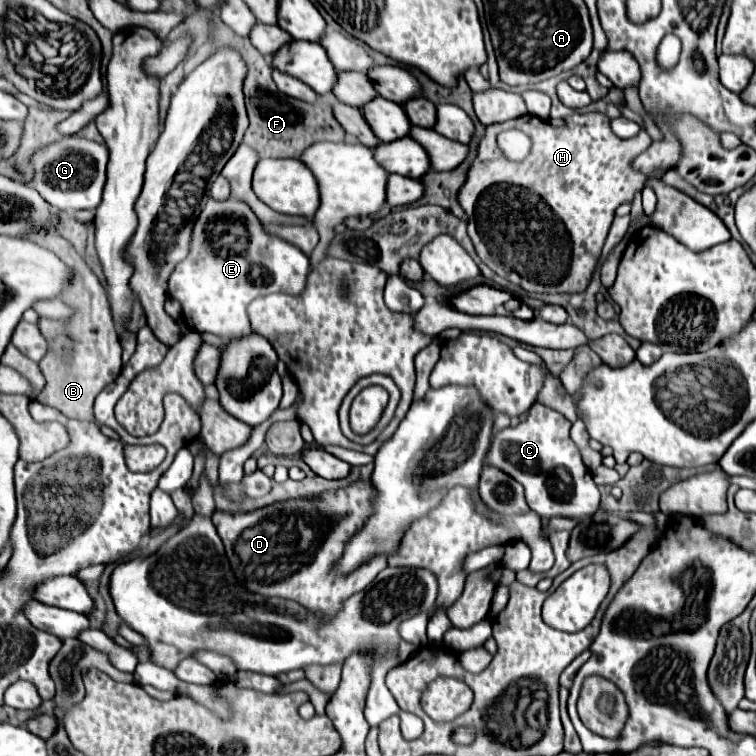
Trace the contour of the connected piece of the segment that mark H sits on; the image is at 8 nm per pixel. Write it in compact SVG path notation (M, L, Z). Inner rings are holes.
M526 114L500 124L490 124L480 142L478 156L468 172L468 180L460 192L460 204L468 214L468 236L478 256L502 278L522 286L528 292L580 292L590 282L602 244L614 220L614 212L622 202L632 202L634 194L644 186L646 176L634 170L634 160L648 150L652 138L642 128L634 138L622 140L610 132L610 120L602 114L572 114L570 124L554 128L538 116ZM504 130L522 130L532 140L530 154L520 160L504 160L496 136Z

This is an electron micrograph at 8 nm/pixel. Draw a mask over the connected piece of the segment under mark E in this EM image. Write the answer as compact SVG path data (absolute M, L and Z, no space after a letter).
M234 196L226 200L210 200L210 204L200 212L194 228L192 228L192 242L188 256L176 264L176 268L170 274L168 280L168 292L174 300L182 306L184 322L190 330L196 332L212 332L222 338L238 338L252 334L252 326L248 320L248 304L258 298L272 292L292 292L298 294L306 286L306 276L310 272L308 256L298 250L294 244L270 236L262 222L256 218L252 208Z

